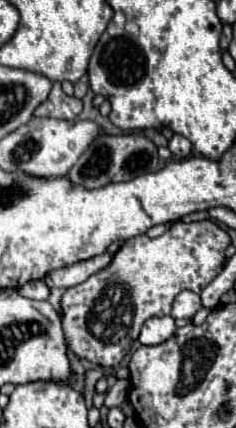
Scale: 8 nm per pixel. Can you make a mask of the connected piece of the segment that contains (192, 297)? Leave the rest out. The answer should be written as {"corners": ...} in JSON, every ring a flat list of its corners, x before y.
{"corners":[[183,290,183,292,177,294,177,298,173,302,171,316,173,318,187,318,187,320,191,320,199,308,201,308,199,294,195,294,191,290]]}

